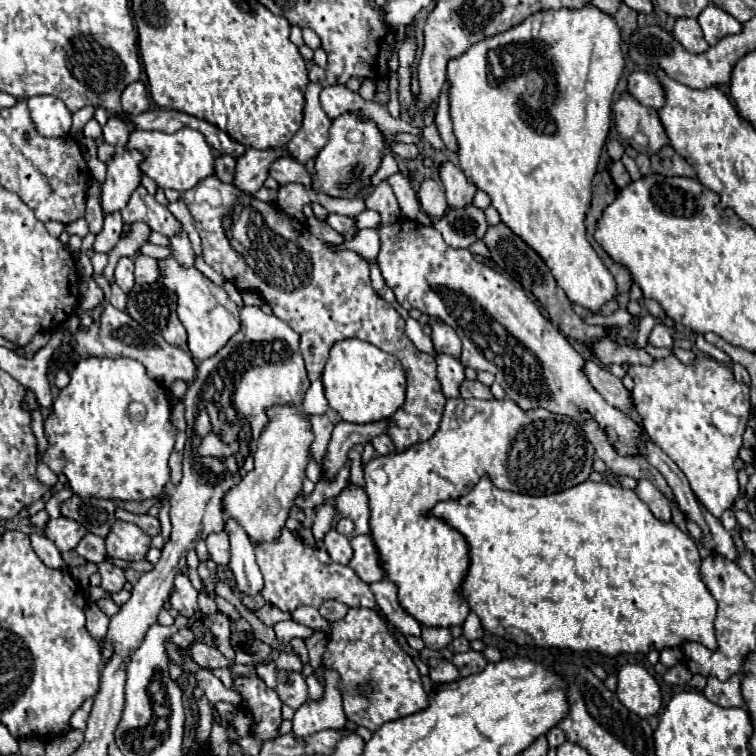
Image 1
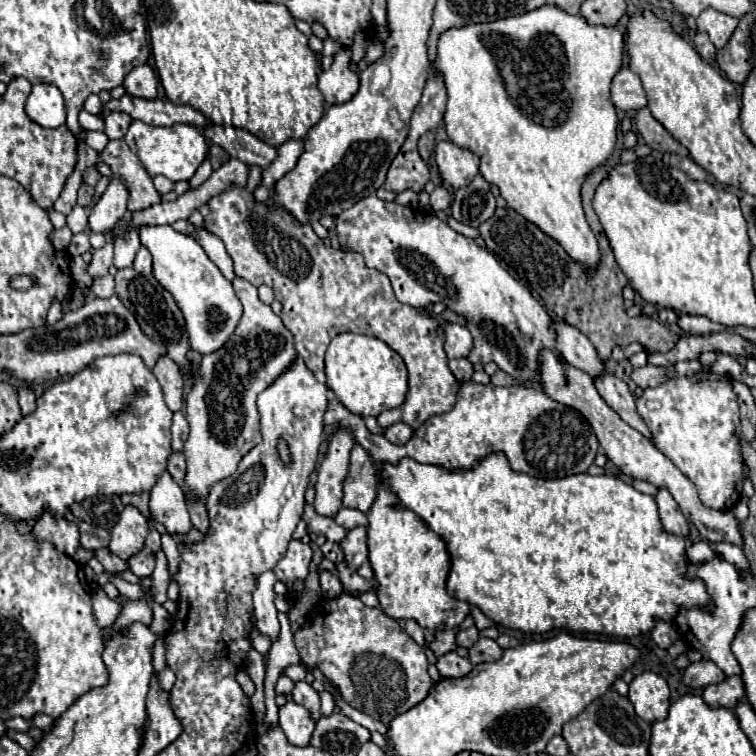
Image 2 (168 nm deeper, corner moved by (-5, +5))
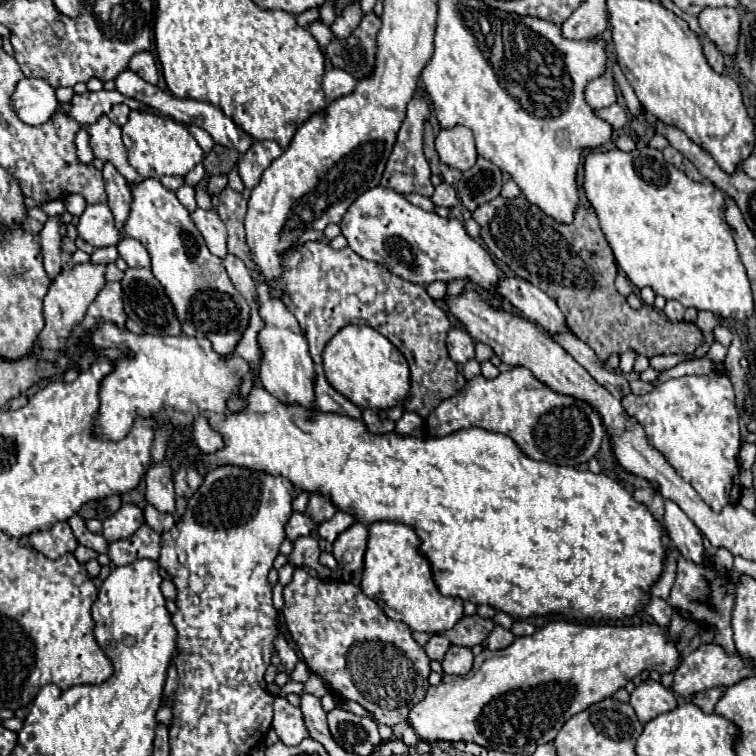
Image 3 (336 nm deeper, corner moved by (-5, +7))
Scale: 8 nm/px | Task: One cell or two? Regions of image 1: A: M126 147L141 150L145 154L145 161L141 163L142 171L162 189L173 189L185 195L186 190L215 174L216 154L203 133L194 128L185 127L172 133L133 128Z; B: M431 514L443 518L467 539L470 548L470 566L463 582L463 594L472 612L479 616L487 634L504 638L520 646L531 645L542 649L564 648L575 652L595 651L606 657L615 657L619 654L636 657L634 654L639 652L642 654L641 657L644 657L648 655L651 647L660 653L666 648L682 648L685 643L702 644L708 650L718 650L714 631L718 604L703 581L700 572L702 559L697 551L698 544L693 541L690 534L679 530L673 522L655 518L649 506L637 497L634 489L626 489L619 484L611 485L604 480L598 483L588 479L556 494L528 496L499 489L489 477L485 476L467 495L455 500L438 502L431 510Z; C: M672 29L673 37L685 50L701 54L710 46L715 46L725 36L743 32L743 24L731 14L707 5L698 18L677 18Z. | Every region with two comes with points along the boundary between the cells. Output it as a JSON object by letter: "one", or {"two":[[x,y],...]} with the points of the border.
{"A":"one","B":"one","C":{"two":[[696,18],[704,39],[709,46]]}}

